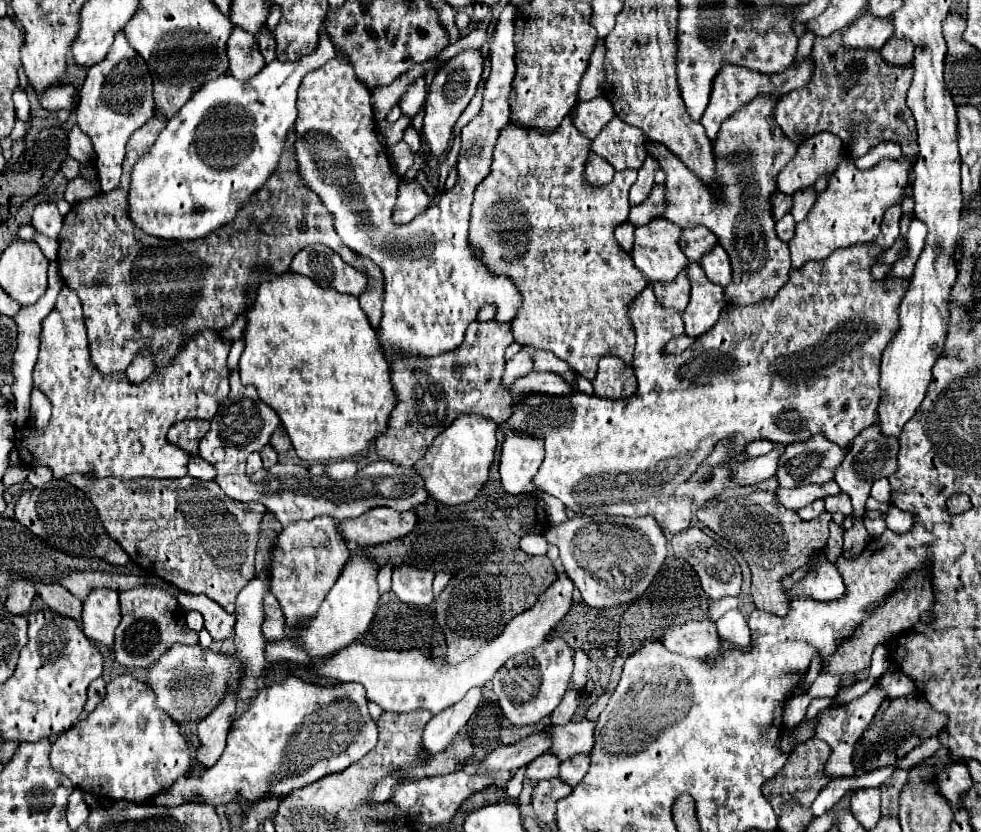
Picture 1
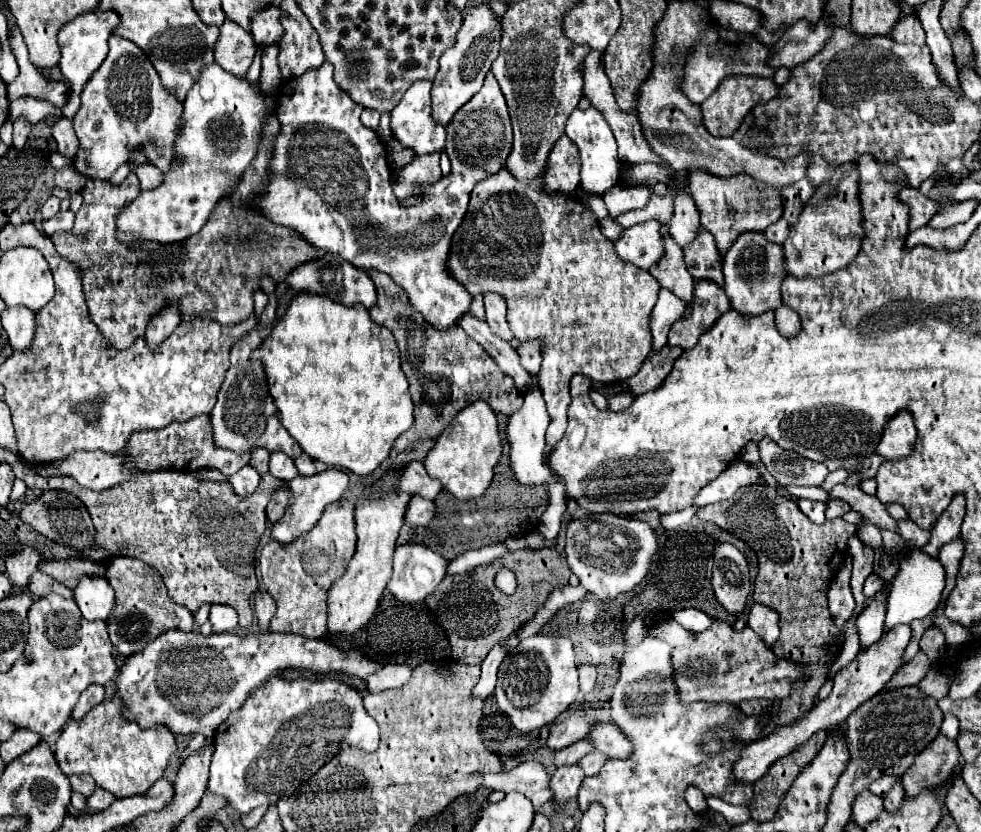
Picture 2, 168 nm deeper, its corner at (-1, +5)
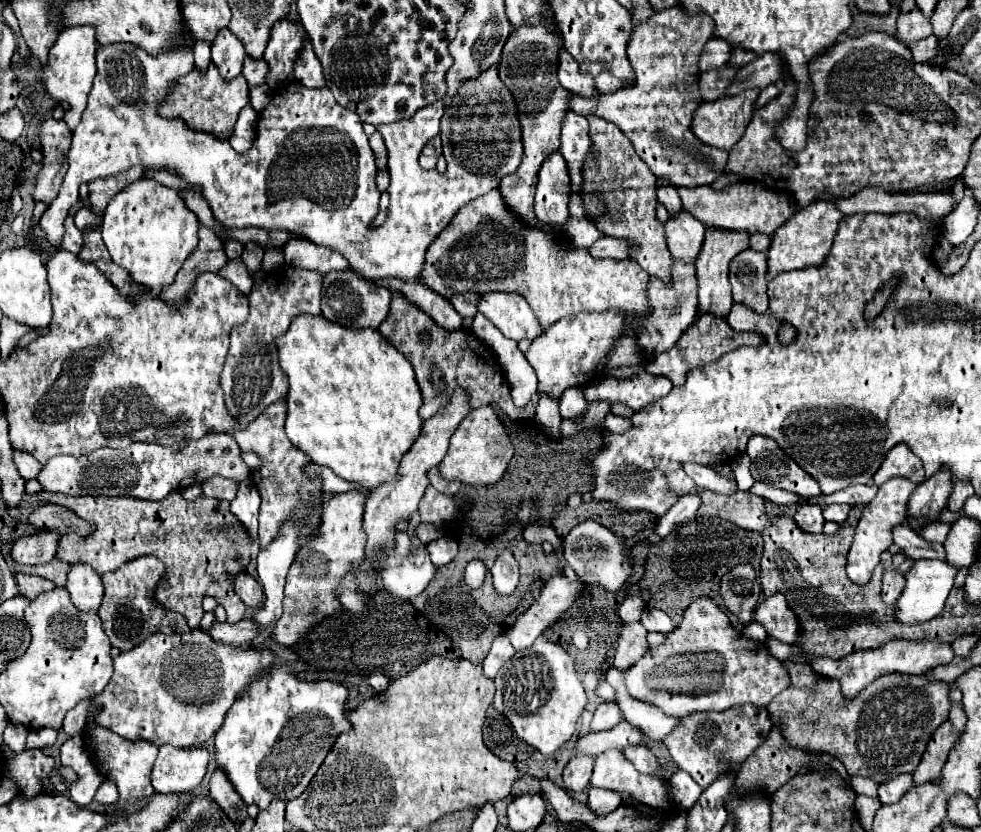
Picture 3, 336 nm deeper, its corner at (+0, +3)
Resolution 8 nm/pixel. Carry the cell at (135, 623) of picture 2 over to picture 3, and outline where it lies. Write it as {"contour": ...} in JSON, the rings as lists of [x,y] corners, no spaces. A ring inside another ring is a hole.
{"contour":[[[140,556],[136,560],[126,562],[114,572],[108,572],[102,576],[104,584],[104,600],[100,604],[98,616],[102,618],[106,636],[110,638],[112,646],[126,652],[134,646],[142,644],[148,636],[156,632],[164,634],[184,634],[190,632],[190,626],[186,624],[186,618],[182,614],[176,614],[172,610],[164,610],[156,602],[156,586],[166,578],[164,564],[156,556]]]}

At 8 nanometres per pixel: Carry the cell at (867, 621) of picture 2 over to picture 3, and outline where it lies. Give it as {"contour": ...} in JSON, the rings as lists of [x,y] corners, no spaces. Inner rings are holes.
{"contour":[[[896,554],[890,570],[884,570],[882,576],[882,600],[886,604],[894,604],[896,598],[900,598],[900,590],[904,590],[904,574],[898,570],[898,566],[906,560],[906,556]]]}

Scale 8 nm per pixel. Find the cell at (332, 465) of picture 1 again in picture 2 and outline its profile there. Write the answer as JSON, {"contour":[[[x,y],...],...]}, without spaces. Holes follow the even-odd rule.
{"contour":[[[329,468],[325,472],[319,472],[315,476],[309,476],[309,478],[303,478],[303,476],[297,476],[293,480],[289,480],[289,486],[295,494],[293,498],[293,504],[291,508],[287,508],[283,520],[275,522],[273,524],[273,538],[279,540],[281,544],[287,544],[291,542],[293,538],[297,538],[299,534],[307,532],[309,528],[315,526],[315,522],[319,520],[323,508],[329,504],[329,502],[337,502],[341,498],[341,494],[347,490],[349,486],[349,474],[345,470],[335,470],[335,468]]]}

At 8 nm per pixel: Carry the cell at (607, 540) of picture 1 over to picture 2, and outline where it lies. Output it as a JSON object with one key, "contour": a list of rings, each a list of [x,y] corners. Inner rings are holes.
{"contour":[[[609,512],[587,514],[585,518],[571,520],[569,526],[567,526],[567,532],[565,532],[565,554],[567,554],[569,568],[573,570],[575,576],[579,576],[581,586],[587,592],[595,594],[599,600],[613,600],[619,594],[633,590],[645,578],[655,552],[657,552],[657,536],[647,522],[609,514]]]}

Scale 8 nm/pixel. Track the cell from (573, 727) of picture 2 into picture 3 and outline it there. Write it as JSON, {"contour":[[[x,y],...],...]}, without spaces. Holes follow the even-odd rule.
{"contour":[[[602,702],[598,706],[598,710],[594,712],[594,720],[590,724],[590,728],[594,732],[600,732],[600,730],[610,730],[612,726],[616,726],[618,722],[622,720],[622,712],[618,708],[616,702]]]}

